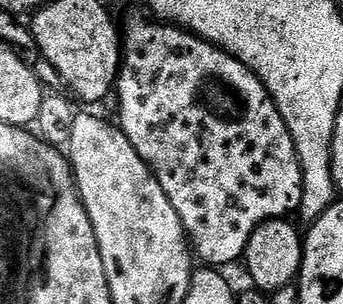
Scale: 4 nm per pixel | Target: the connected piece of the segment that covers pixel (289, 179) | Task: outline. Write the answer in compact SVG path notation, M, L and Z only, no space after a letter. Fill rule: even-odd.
M136 21L122 33L122 56L120 58L120 72L116 74L114 86L114 98L120 104L120 121L118 127L130 139L134 151L149 167L152 174L158 179L162 191L166 191L166 199L178 211L178 219L182 223L185 233L188 234L190 248L197 258L200 257L205 266L224 267L220 265L232 265L243 258L248 240L254 230L264 221L275 221L287 218L288 213L295 214L299 210L304 198L304 172L300 166L300 160L296 154L296 148L292 142L290 131L284 122L284 116L278 111L274 99L268 94L268 89L256 77L251 69L244 66L233 54L225 49L219 49L203 37L188 32L187 29L179 28L171 23L155 23L151 25L148 21Z

